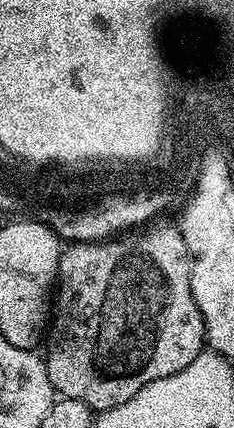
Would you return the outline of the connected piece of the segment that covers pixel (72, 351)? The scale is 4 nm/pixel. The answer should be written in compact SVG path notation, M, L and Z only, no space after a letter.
M153 220L147 225L99 242L73 242L61 253L58 285L54 290L54 313L51 315L50 325L46 331L48 375L52 381L53 391L59 397L82 400L94 412L118 408L118 404L126 404L126 400L130 400L134 392L146 388L146 384L154 380L162 380L162 376L174 376L174 372L182 372L186 364L190 364L198 355L205 353L204 318L200 314L190 288L192 257L188 255L186 240L180 235L179 225L172 223L171 226L170 223L164 221L168 220Z

